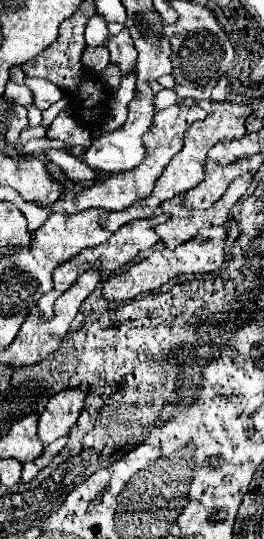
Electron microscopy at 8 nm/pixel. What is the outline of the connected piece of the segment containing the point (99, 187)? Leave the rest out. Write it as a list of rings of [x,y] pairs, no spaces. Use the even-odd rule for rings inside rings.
[[[169,106],[161,112],[157,112],[153,116],[153,126],[151,130],[143,136],[143,144],[145,144],[145,160],[129,170],[129,172],[115,172],[115,174],[101,174],[93,184],[89,184],[87,188],[83,188],[81,192],[77,192],[73,200],[67,200],[67,198],[61,198],[59,202],[51,204],[51,206],[39,206],[39,204],[29,204],[29,202],[21,202],[19,208],[21,212],[25,214],[27,218],[27,224],[29,224],[29,230],[31,234],[35,232],[35,228],[39,228],[47,218],[49,214],[53,212],[59,212],[59,214],[75,214],[75,212],[81,212],[81,210],[87,210],[87,208],[105,208],[105,210],[123,210],[143,198],[147,198],[151,192],[153,192],[153,186],[157,182],[157,178],[161,176],[163,168],[169,164],[169,160],[183,148],[183,136],[185,132],[189,130],[189,126],[197,120],[203,120],[207,114],[203,108],[199,106],[193,106],[193,108],[183,108],[183,106]]]

